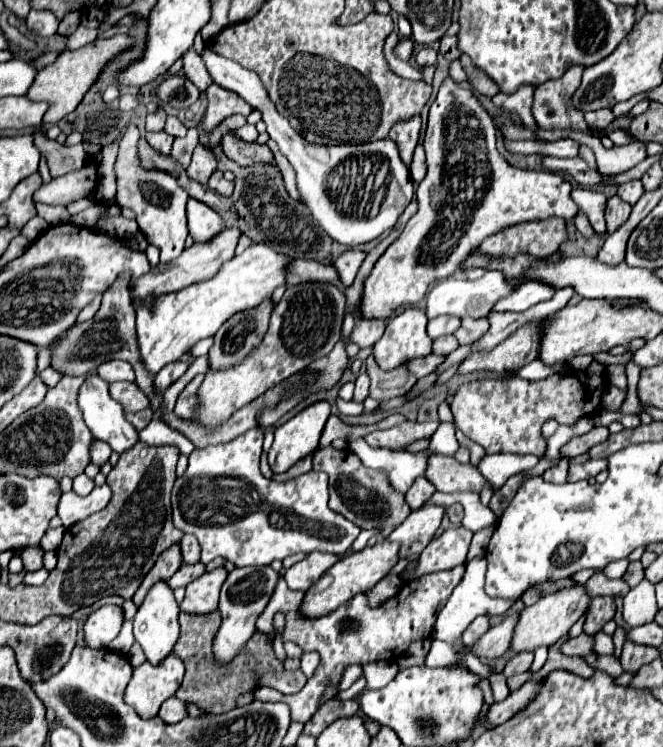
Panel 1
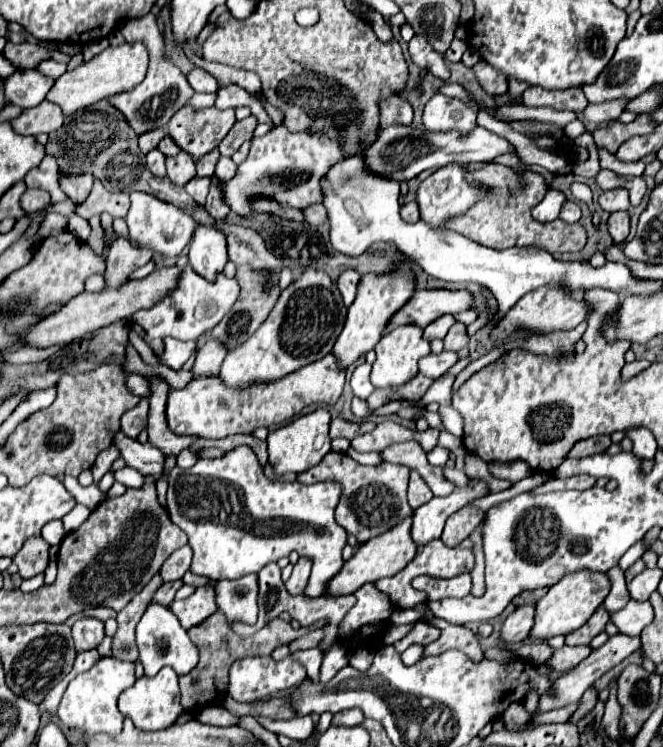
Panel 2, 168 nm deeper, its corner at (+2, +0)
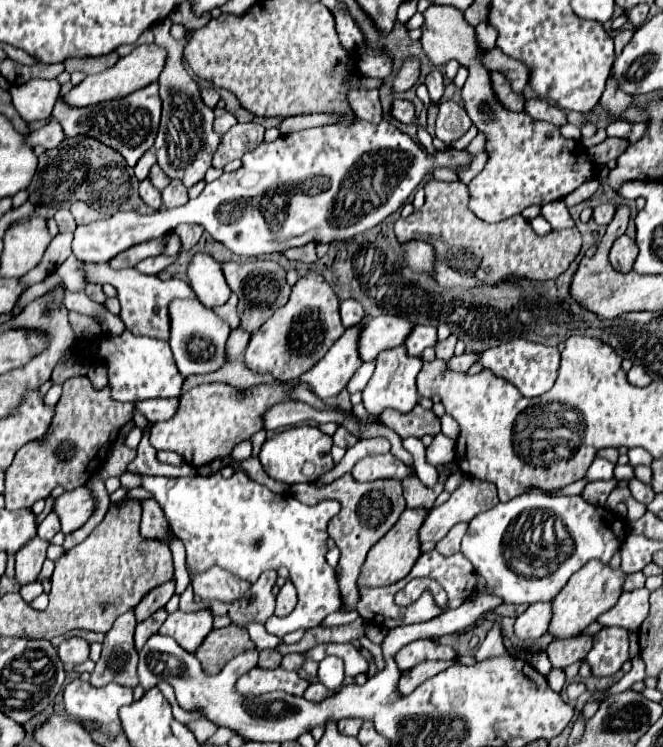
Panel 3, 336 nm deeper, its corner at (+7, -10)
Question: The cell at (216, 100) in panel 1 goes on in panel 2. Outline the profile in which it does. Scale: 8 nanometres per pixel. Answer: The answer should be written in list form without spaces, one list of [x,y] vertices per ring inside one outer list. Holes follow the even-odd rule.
[[[202,109],[194,111],[186,125],[174,125],[174,117],[168,123],[168,135],[178,147],[190,151],[194,159],[212,151],[236,123],[234,109]]]

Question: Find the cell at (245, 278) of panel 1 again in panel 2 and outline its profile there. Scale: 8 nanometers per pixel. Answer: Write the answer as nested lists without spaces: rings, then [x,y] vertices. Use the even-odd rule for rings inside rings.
[[[186,265],[176,291],[164,297],[154,307],[136,311],[130,319],[130,325],[154,349],[154,353],[162,353],[162,341],[166,335],[182,341],[196,341],[202,333],[208,333],[210,329],[214,329],[214,325],[222,321],[222,317],[230,311],[238,297],[240,285],[236,279],[228,279],[224,273],[218,273],[214,281],[206,281],[202,275],[194,273],[190,265]]]

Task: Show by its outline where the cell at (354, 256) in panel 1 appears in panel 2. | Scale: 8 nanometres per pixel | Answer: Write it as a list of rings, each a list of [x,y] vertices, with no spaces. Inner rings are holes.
[[[346,269],[346,271],[340,273],[340,277],[338,277],[338,281],[336,281],[336,285],[338,285],[338,289],[340,289],[342,297],[344,297],[344,305],[346,305],[346,307],[350,307],[352,301],[354,301],[354,297],[356,297],[358,279],[360,279],[360,273],[358,273],[358,271]]]

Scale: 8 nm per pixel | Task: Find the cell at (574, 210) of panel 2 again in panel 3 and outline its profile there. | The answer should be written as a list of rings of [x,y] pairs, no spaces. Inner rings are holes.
[[[553,201],[549,205],[541,207],[541,215],[551,223],[553,229],[567,229],[567,227],[575,227],[575,221],[571,219],[567,207],[563,201]]]

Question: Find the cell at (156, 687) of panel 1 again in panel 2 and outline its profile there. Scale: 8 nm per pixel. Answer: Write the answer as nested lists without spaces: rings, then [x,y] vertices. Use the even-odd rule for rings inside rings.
[[[162,667],[154,677],[138,677],[136,683],[118,697],[118,709],[128,715],[142,731],[158,731],[170,727],[180,713],[186,713],[186,709],[180,705],[178,675],[170,667]]]

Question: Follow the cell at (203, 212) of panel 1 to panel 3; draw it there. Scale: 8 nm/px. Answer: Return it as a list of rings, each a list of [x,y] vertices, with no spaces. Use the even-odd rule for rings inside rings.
[[[195,255],[193,261],[189,263],[189,281],[191,281],[191,287],[197,295],[197,299],[213,309],[213,307],[219,307],[219,305],[225,305],[229,295],[231,295],[231,289],[223,277],[223,271],[221,271],[221,263],[217,263],[213,257],[209,255]]]

